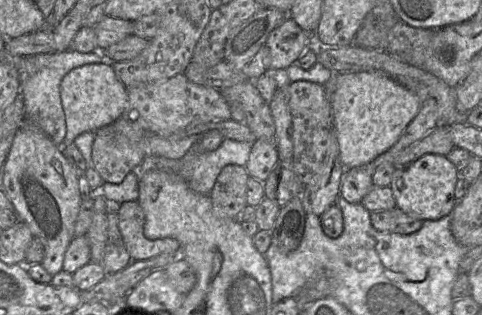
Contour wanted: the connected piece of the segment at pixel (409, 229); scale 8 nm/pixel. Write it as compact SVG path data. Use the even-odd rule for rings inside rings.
M398 207L391 210L375 211L370 213L372 226L382 233L410 235L417 232L423 221L413 218Z

